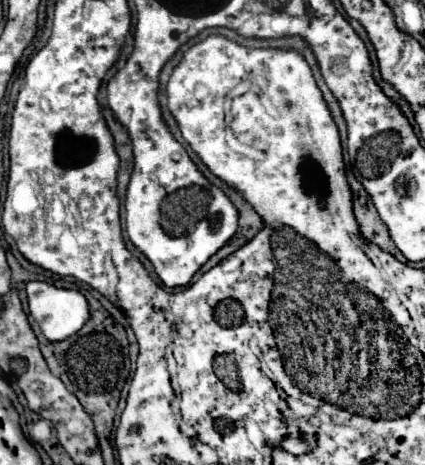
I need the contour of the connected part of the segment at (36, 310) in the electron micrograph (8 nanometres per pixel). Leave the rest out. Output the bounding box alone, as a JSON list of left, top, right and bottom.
[26,281,90,341]

